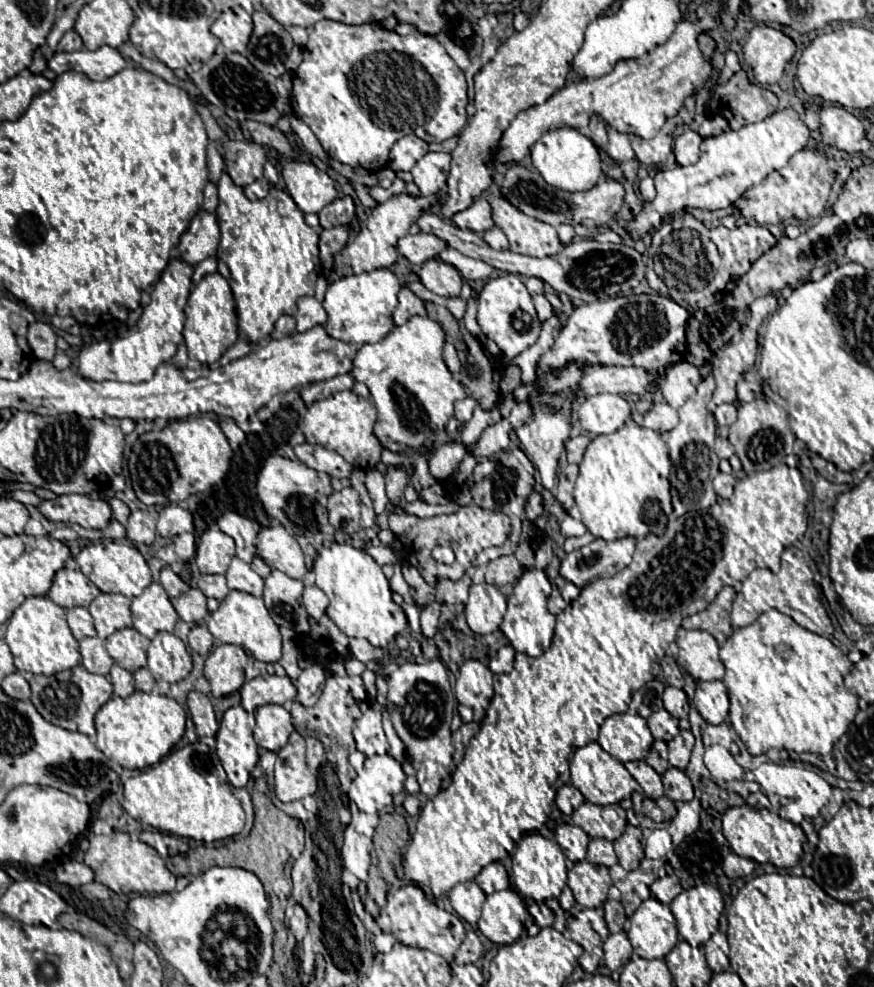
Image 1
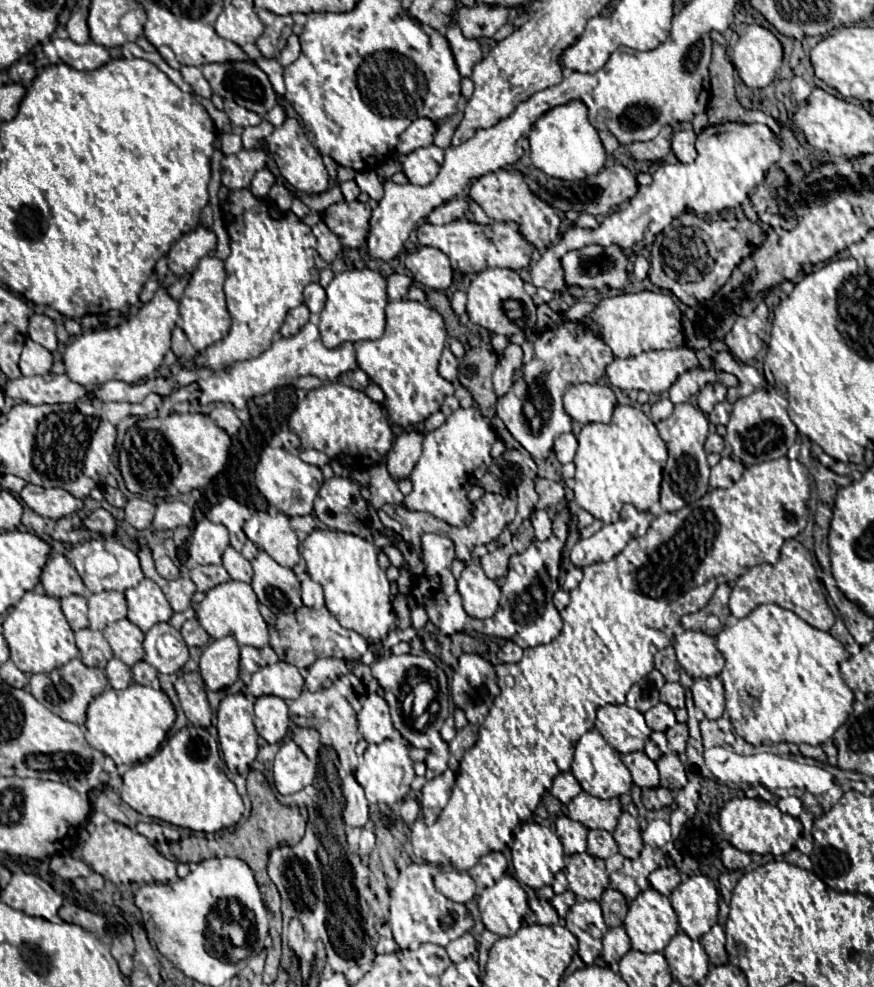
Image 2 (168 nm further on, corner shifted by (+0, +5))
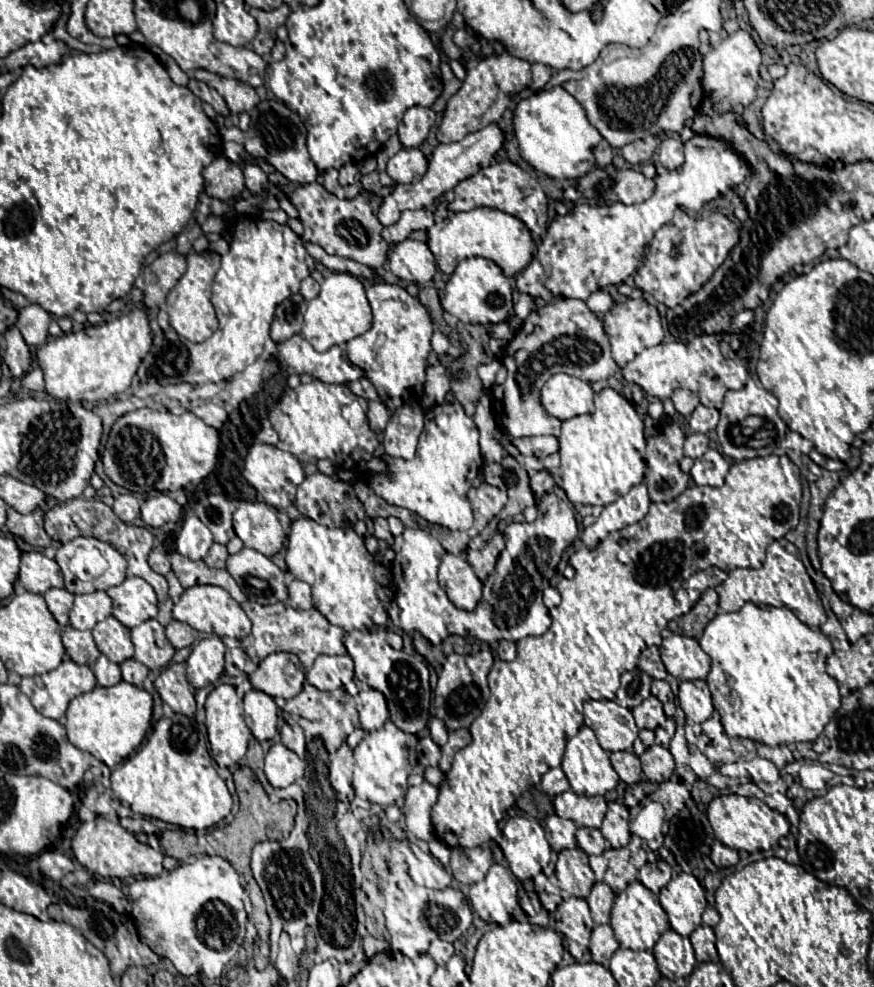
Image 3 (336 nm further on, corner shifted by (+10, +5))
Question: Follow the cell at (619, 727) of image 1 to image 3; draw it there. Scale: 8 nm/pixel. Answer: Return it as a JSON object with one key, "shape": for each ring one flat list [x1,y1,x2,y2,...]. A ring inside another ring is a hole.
{"shape":[[586,700,584,724,594,730,606,752,630,752,638,738,638,726,634,724,632,712,612,700]]}

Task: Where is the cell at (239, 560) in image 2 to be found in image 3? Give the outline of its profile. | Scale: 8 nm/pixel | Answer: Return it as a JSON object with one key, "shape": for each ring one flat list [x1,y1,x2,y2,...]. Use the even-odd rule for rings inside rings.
{"shape":[[212,544,210,552,204,556,204,562,212,568,224,568,224,562,228,558,228,552,226,552,226,546,222,544]]}

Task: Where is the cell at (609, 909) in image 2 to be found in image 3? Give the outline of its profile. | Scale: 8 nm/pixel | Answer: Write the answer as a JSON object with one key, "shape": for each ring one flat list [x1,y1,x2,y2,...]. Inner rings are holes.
{"shape":[[604,882,594,884,594,888,592,888,590,896,586,898,586,902,590,906,592,920,596,924,608,924,610,922,610,910,612,910,614,898,616,898,616,894,610,890,608,884,604,884]]}

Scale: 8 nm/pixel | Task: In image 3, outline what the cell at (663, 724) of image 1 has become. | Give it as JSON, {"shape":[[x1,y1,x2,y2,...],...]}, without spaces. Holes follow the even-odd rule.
{"shape":[[656,696,646,698,642,704,638,704,634,710,634,720,638,728,648,728,648,730,656,730,658,726,662,726,666,722,664,710,662,710,662,702]]}

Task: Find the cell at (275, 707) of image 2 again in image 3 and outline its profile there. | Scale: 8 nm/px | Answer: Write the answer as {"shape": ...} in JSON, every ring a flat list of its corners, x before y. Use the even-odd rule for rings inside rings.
{"shape":[[250,690,244,694,244,712,246,712,246,724,252,730,256,740,270,740,278,732,278,706,274,704,272,696]]}

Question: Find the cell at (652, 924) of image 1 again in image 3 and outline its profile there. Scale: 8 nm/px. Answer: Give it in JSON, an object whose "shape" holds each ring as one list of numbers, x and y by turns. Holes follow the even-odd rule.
{"shape":[[634,880,632,884,626,886,626,890,622,890,612,906,612,916,610,916,610,926,614,930,616,940,620,942,622,948,630,948,630,950,652,950,654,944,658,942,658,938,662,936,662,932,666,932,670,928,668,924,668,916,662,910,658,896,652,894,642,882]]}

